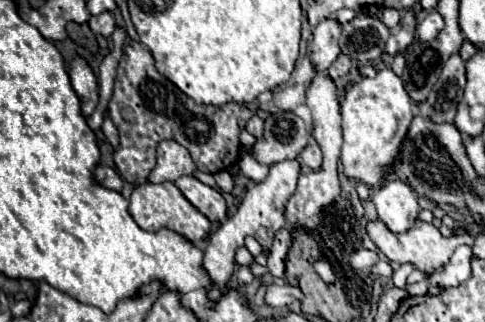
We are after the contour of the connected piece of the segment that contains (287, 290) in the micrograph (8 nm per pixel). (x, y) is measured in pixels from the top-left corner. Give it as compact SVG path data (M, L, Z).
M269 284L265 294L265 302L269 306L287 306L293 300L301 300L301 298L303 298L303 292L291 284Z

